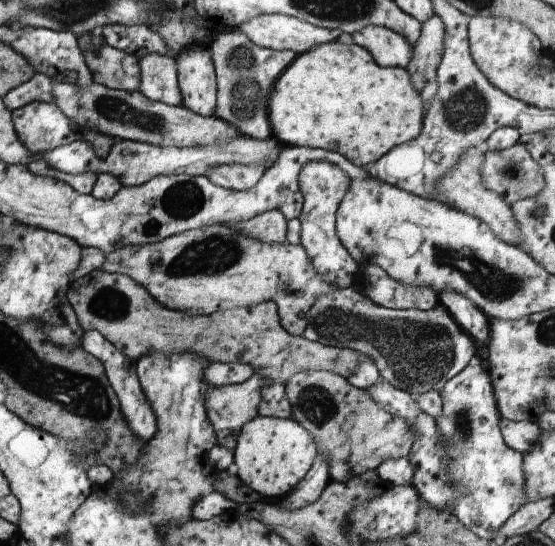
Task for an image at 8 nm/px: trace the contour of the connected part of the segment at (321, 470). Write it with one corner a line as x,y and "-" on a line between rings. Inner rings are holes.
318,452
316,462
312,469
305,475
292,494
287,495
285,500
279,501
279,505
290,510
299,510
321,497
324,489
329,485
329,457

